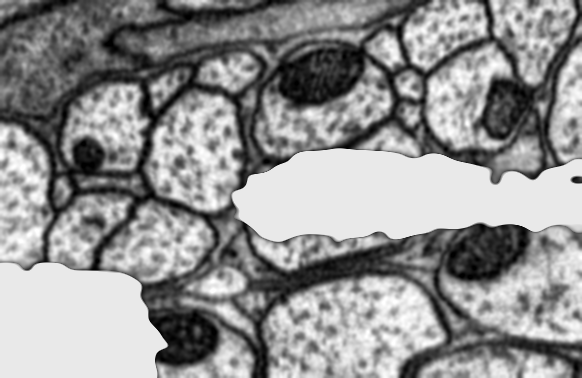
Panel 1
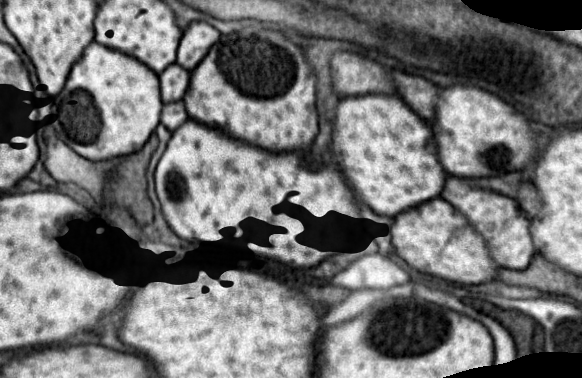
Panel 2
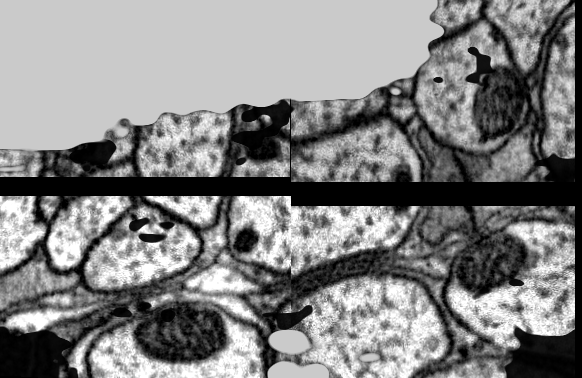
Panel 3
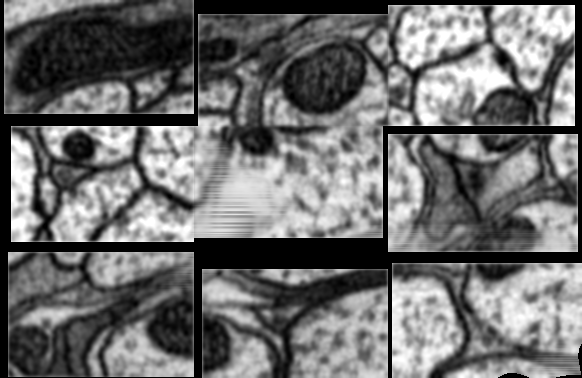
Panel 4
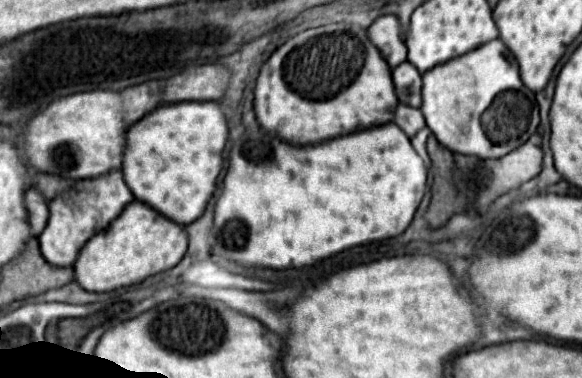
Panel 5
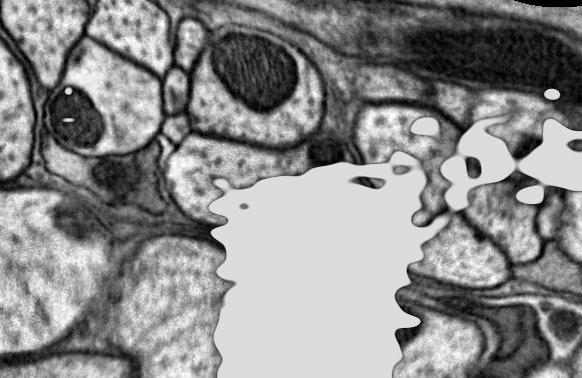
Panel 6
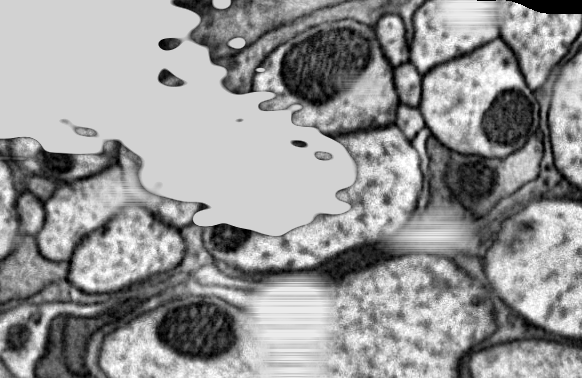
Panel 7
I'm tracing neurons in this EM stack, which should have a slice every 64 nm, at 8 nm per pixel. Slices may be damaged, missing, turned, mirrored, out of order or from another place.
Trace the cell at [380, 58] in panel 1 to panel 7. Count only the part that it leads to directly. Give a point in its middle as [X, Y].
[391, 30]

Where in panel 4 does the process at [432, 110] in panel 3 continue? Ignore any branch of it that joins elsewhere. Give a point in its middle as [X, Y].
[469, 106]

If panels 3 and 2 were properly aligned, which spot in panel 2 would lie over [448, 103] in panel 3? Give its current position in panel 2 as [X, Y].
[128, 114]

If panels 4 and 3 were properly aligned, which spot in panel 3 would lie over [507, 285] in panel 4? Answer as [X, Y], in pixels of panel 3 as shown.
[497, 292]

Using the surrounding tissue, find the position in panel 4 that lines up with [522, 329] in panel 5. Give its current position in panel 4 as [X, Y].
[510, 342]

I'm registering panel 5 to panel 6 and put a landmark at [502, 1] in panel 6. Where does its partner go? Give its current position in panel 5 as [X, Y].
[87, 1]

